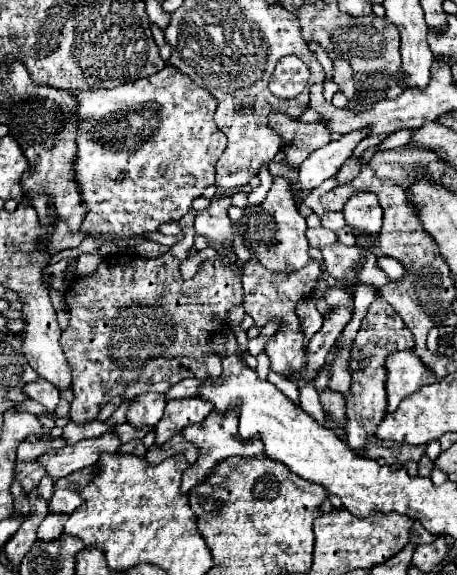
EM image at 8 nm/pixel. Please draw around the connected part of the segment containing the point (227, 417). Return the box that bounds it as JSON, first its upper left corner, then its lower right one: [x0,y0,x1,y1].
[181,413,263,491]

